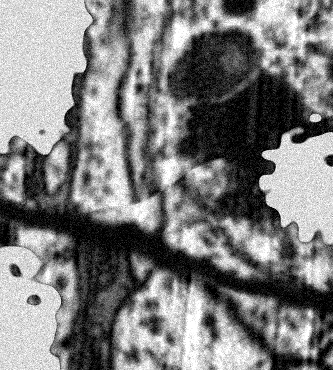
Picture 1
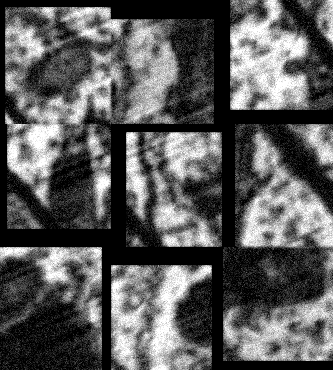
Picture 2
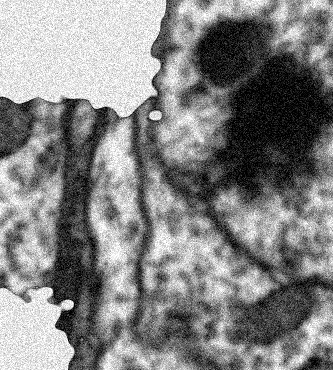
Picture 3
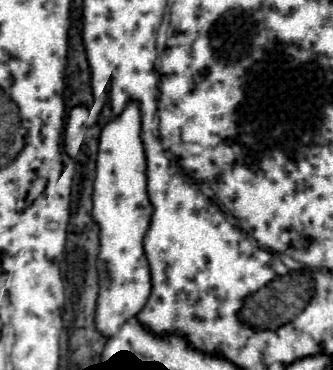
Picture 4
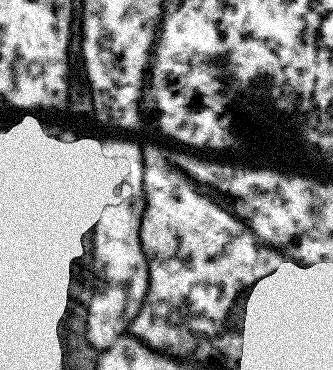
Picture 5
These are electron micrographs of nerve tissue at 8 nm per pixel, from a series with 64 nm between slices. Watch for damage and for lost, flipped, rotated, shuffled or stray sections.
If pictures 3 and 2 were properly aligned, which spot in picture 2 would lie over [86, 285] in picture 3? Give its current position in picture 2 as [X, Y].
[202, 40]

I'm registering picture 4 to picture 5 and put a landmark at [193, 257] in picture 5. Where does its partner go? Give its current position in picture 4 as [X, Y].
[195, 266]

